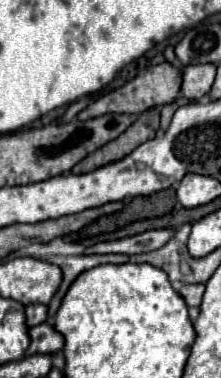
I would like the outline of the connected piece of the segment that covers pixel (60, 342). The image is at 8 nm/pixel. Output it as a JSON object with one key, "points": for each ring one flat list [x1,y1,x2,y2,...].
{"points":[[40,323,32,327,30,337,32,337,32,343,28,347,28,355,58,353,64,347,64,337,50,323]]}

